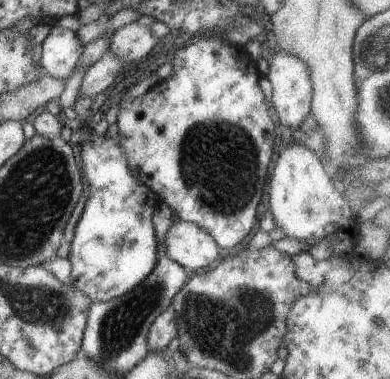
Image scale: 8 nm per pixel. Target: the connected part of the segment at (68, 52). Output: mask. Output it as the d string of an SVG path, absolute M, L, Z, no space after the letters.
M52 26L42 44L39 61L44 72L56 80L64 81L73 72L83 43L73 30Z

